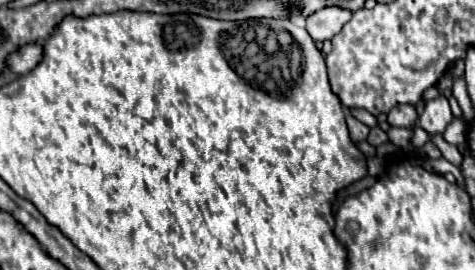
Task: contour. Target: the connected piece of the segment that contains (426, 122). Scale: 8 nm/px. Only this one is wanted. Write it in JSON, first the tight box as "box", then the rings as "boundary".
{"box":[419,96,453,136],"boundary":[[[437,96],[435,100],[429,100],[425,104],[423,114],[419,116],[419,126],[429,136],[435,136],[435,134],[443,134],[443,130],[449,126],[451,120],[453,120],[453,114],[451,114],[447,98],[445,96]]]}

